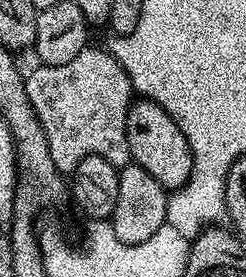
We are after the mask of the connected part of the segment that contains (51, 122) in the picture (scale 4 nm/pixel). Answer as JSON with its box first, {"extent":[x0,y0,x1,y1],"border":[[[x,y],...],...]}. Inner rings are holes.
{"extent":[25,48,134,173],"border":[[[85,48],[67,65],[44,64],[25,76],[26,95],[46,133],[50,157],[62,173],[70,173],[88,156],[105,157],[118,169],[131,162],[125,121],[134,101],[132,83],[105,48]]]}

